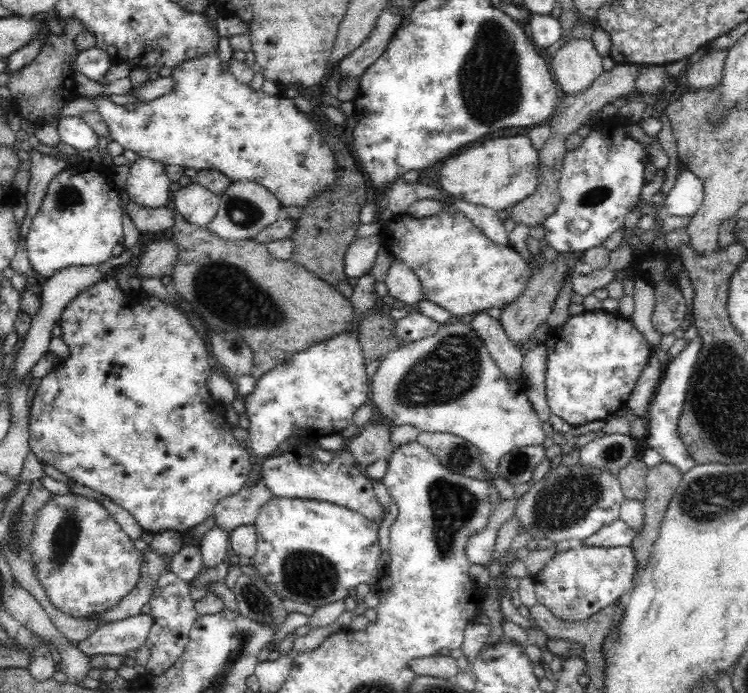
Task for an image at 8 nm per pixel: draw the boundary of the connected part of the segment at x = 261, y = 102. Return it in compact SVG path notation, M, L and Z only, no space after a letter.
M220 50L210 56L192 60L180 68L174 68L172 90L158 100L136 104L136 110L128 112L124 106L118 106L108 100L108 96L92 98L92 104L98 108L98 116L108 124L110 136L122 144L124 150L132 150L138 158L150 158L152 162L160 162L164 166L182 166L202 170L216 170L226 180L232 182L256 182L264 186L276 200L280 200L282 208L288 206L306 206L318 194L330 192L336 176L336 158L328 140L322 140L318 132L318 124L310 120L304 112L300 112L298 104L284 94L268 96L264 90L254 90L250 84L238 82L230 70L226 70L220 62Z

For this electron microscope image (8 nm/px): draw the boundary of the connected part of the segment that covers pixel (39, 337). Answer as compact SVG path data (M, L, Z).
M124 248L124 252L122 252L120 256L116 256L116 258L112 256L112 258L106 260L104 264L98 264L98 266L72 266L72 268L64 268L64 270L60 270L56 276L48 278L48 282L44 284L44 292L42 292L42 308L40 308L40 312L32 318L34 322L32 322L32 326L30 326L30 330L28 330L26 342L24 342L24 346L22 346L22 350L18 352L18 358L16 358L14 376L16 376L18 380L24 380L24 376L26 376L28 372L32 372L34 364L48 352L48 344L50 344L50 340L54 338L54 336L52 336L52 330L54 330L56 324L60 324L58 320L60 320L60 314L62 314L64 306L66 306L70 300L74 300L82 290L86 290L88 286L94 286L100 278L104 278L104 274L106 274L106 276L112 276L112 272L116 272L114 268L126 266L126 260L128 260L128 258L130 258L130 256L128 256L128 250Z

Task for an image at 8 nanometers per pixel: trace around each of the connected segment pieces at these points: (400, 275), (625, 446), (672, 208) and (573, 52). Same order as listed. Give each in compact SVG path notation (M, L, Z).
M402 260L392 262L386 284L390 288L388 296L394 296L394 298L406 302L406 306L416 306L424 298L420 280L412 272L412 268L408 268Z
M610 434L598 440L592 440L588 446L580 450L580 460L582 466L598 468L598 470L608 470L616 478L620 476L620 470L628 466L630 460L634 460L636 454L636 444L630 434Z
M680 164L676 186L670 190L666 198L666 206L664 206L666 214L692 220L700 210L702 202L704 202L704 186L694 176L694 172L690 172Z
M570 40L550 56L550 68L564 98L584 94L606 70L604 58L590 40Z

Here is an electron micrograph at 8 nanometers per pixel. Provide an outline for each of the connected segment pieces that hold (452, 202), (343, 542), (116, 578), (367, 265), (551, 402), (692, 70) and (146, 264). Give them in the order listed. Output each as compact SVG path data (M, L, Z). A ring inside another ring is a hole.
M448 198L444 204L448 210L464 212L464 216L468 216L468 220L472 220L472 224L476 228L480 228L498 246L508 246L510 234L506 234L504 226L502 226L504 222L498 218L496 210L486 208L486 206L476 206L476 204L470 204L466 200L458 200L458 198Z
M272 498L256 518L258 548L252 566L282 600L322 608L354 596L360 584L378 584L380 528L358 512L322 500Z
M52 496L36 514L30 556L40 584L58 610L72 618L106 612L136 588L142 578L140 552L98 502Z
M370 236L370 238L356 238L344 258L344 276L348 280L358 280L362 278L362 274L372 272L374 260L376 260L376 252L382 246L380 236Z
M584 310L582 314L576 314L576 316L570 316L562 326L556 326L552 332L550 332L550 338L548 338L548 358L546 358L546 400L548 400L548 406L550 406L550 412L556 414L558 418L566 420L570 426L582 426L582 424L590 424L594 420L600 420L600 422L606 422L606 418L614 416L620 408L624 408L628 404L628 398L632 394L632 390L636 388L638 384L638 378L642 376L642 370L646 368L648 360L652 358L652 346L650 342L634 328L632 320L630 318L624 318L620 312L606 312L606 310Z
M730 46L720 50L710 48L708 54L704 54L698 62L694 62L694 66L688 68L688 86L692 88L692 92L698 88L706 88L706 86L714 86L722 82L726 58L730 50L732 50Z
M156 240L156 242L148 244L148 248L142 254L142 260L134 268L134 272L140 280L144 276L164 278L174 272L176 260L178 260L178 248L176 248L174 240Z

